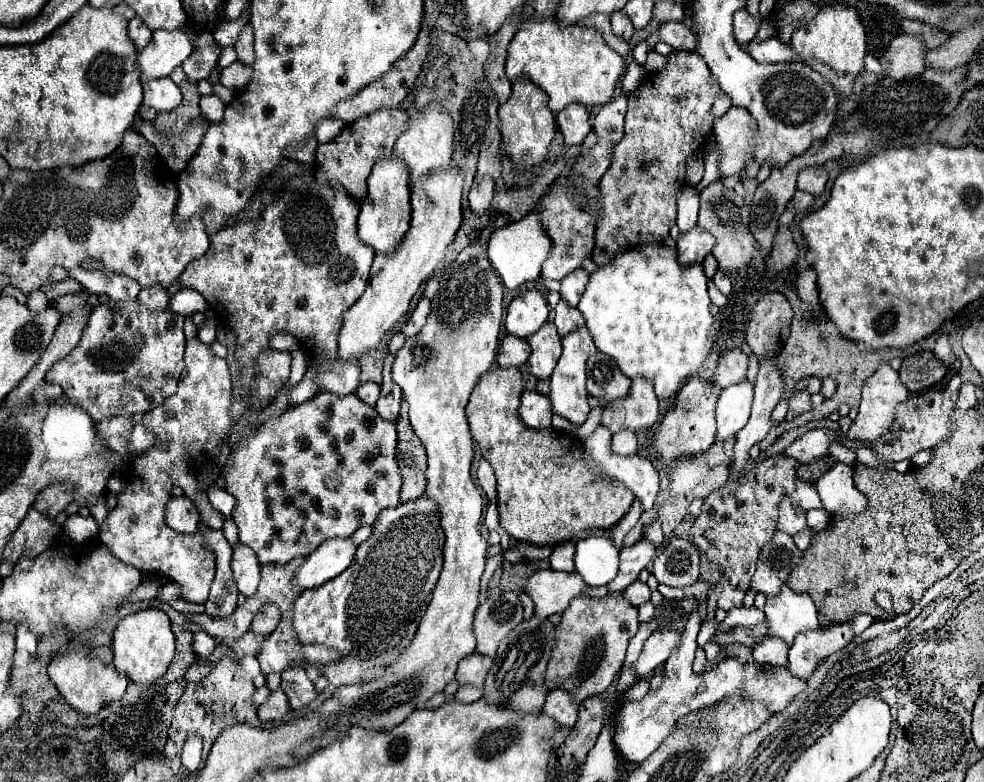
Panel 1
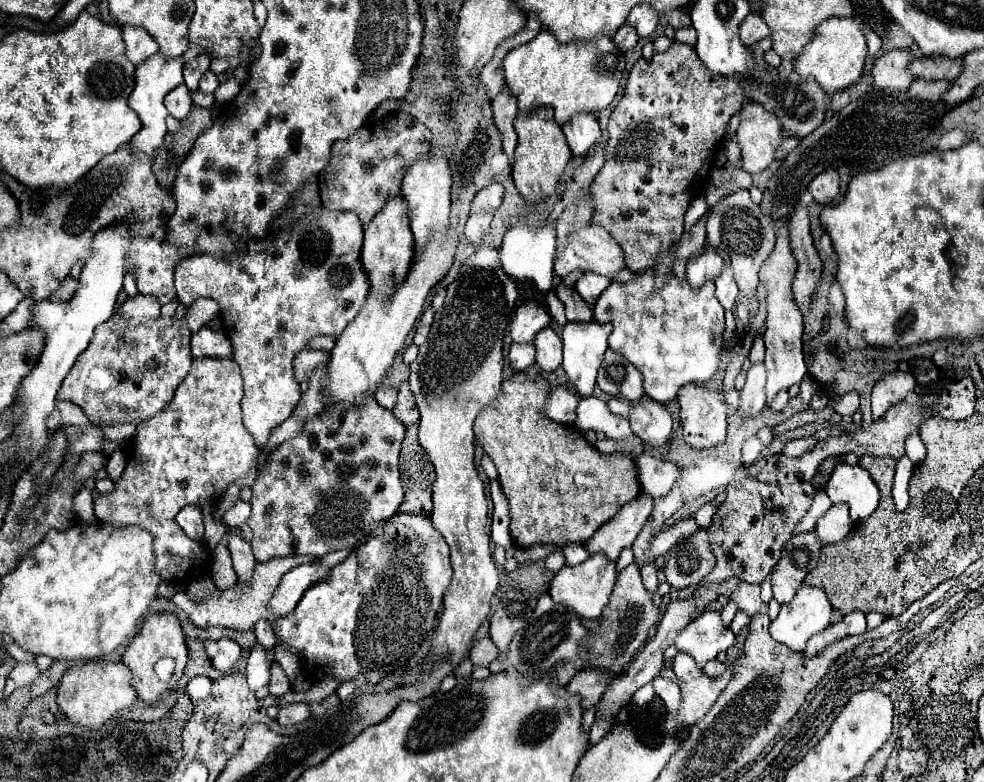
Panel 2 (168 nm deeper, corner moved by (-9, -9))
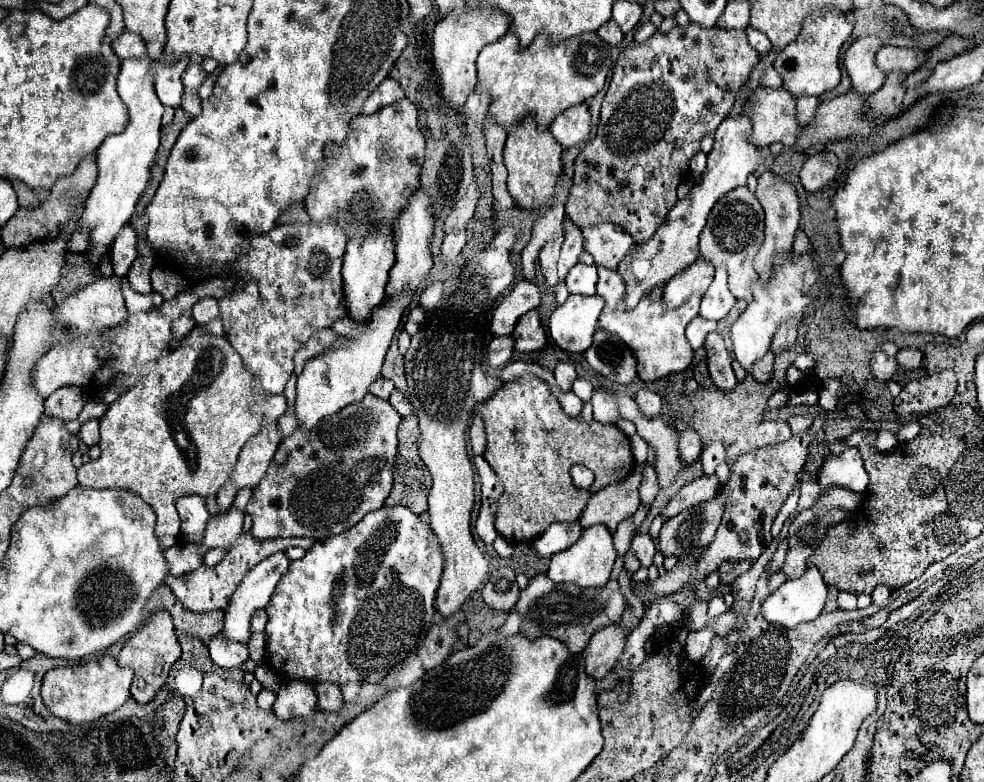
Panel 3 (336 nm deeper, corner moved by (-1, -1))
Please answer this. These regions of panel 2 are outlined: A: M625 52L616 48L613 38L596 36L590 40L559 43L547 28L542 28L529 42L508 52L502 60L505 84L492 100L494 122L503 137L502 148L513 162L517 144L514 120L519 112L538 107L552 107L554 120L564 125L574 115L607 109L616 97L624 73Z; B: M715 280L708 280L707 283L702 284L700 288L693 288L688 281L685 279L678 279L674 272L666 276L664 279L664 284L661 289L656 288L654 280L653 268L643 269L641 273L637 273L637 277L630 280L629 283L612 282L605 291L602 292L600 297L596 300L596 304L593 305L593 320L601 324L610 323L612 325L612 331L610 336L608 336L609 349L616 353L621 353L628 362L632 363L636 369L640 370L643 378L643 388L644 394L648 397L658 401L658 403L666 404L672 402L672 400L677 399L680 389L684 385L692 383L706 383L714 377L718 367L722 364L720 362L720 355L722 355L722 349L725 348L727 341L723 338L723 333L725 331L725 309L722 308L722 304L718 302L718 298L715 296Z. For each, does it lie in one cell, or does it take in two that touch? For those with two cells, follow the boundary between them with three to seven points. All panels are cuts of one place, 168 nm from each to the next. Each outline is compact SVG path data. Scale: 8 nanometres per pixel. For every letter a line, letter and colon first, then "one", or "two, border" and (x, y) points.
A: two, border (505, 83), (515, 96), (519, 111)
B: one

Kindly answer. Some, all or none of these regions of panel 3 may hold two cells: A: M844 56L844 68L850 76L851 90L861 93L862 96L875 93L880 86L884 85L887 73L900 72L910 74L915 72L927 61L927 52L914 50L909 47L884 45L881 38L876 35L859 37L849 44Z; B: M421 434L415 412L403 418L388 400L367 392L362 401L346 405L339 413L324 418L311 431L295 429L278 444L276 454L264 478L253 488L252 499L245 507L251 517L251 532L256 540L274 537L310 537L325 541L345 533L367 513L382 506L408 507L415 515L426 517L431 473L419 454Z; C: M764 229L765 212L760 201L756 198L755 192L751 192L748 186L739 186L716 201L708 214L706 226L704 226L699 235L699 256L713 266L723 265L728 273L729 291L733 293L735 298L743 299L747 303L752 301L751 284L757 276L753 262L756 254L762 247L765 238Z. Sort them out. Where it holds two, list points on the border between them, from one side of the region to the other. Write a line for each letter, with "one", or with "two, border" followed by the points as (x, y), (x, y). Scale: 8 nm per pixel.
A: two, border (884, 45), (875, 53), (874, 63), (886, 74)
B: two, border (403, 418), (396, 432), (398, 441), (392, 467), (392, 486), (382, 503), (383, 505)
C: one

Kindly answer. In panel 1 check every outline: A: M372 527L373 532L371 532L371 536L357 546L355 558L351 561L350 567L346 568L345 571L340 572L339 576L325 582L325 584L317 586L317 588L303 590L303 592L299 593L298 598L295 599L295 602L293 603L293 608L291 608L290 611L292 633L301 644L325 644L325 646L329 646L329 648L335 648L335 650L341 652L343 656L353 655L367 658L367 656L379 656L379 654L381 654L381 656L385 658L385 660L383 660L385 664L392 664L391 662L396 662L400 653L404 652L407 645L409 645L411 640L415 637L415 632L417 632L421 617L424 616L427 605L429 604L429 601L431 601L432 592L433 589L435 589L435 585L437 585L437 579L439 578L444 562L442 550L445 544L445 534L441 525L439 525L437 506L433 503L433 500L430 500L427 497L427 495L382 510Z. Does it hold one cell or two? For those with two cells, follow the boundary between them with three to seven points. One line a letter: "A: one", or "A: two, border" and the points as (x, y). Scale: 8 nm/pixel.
A: one

